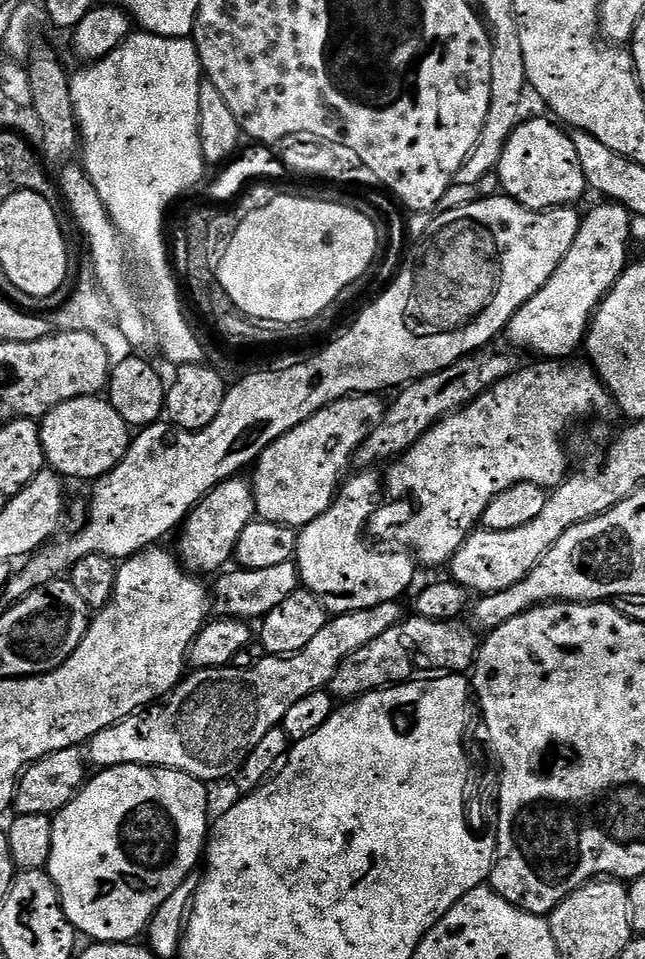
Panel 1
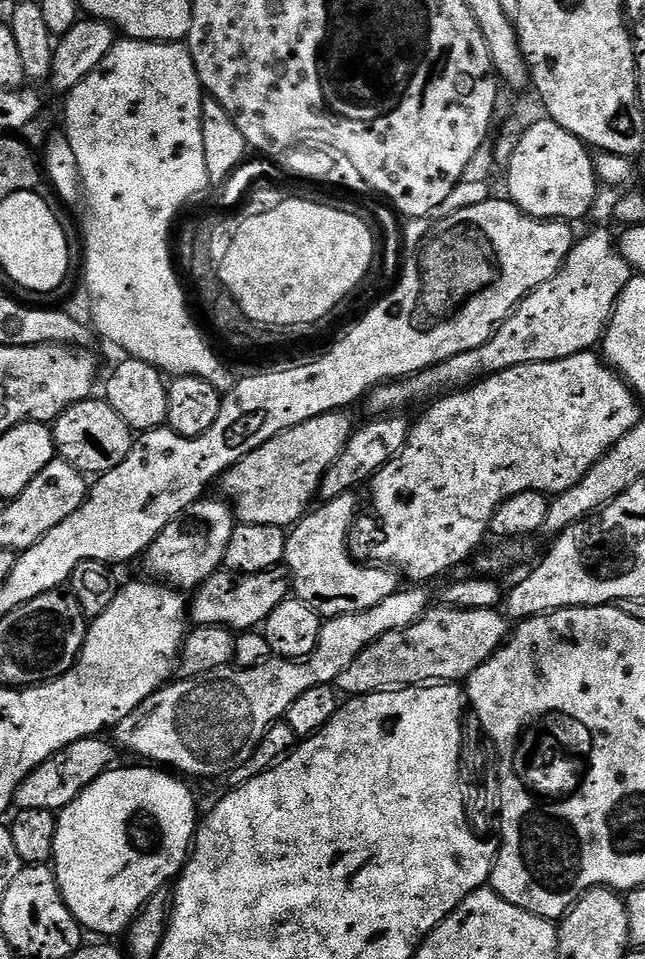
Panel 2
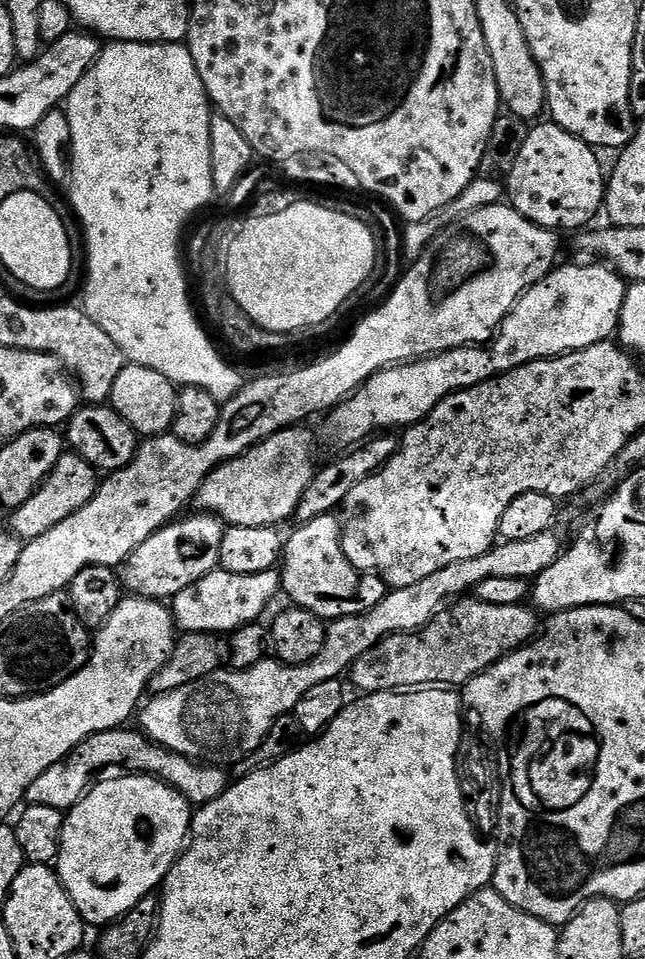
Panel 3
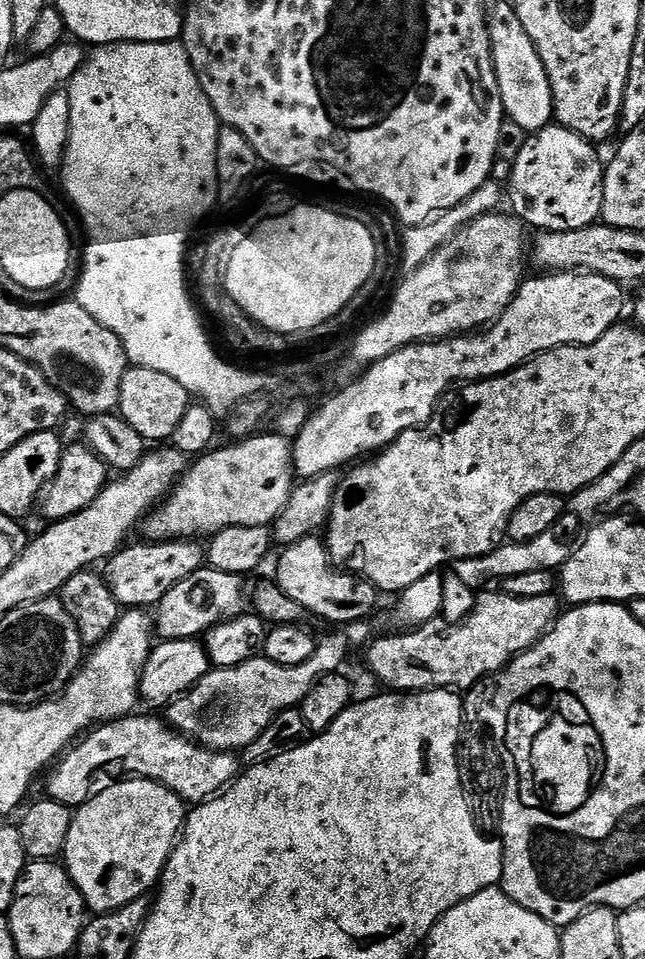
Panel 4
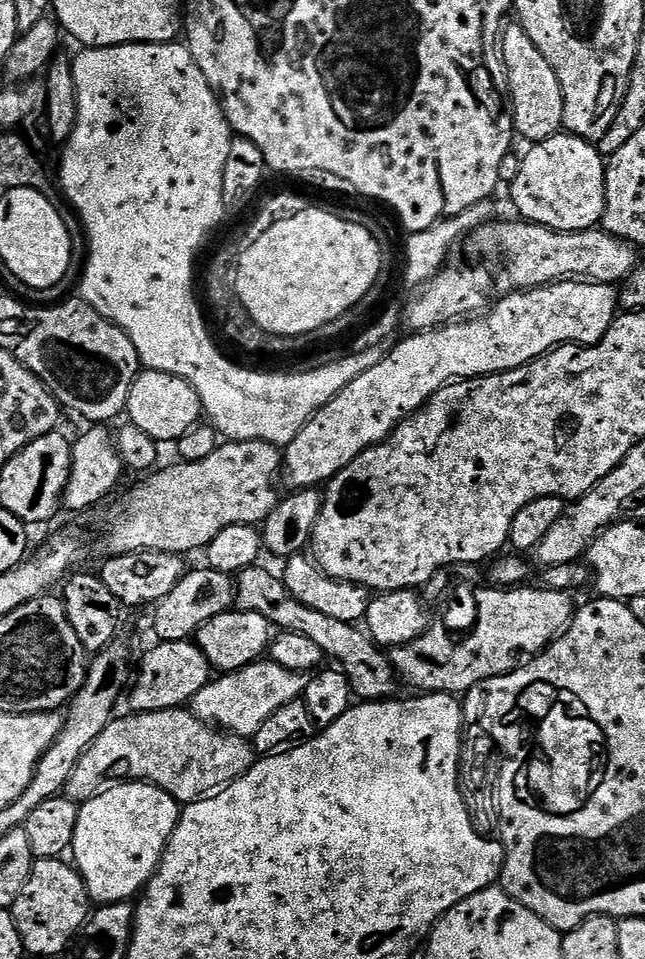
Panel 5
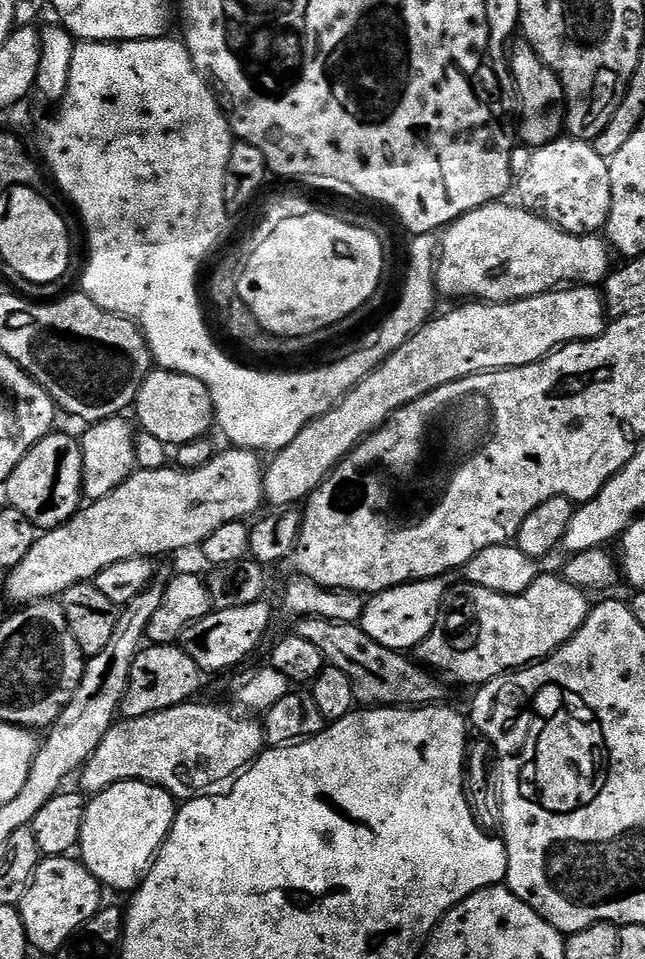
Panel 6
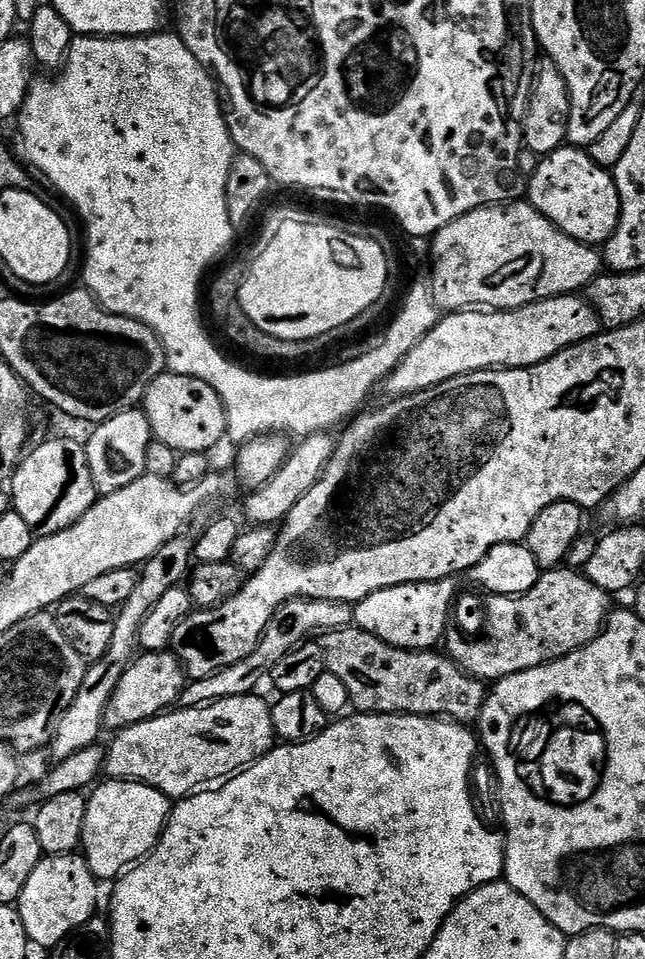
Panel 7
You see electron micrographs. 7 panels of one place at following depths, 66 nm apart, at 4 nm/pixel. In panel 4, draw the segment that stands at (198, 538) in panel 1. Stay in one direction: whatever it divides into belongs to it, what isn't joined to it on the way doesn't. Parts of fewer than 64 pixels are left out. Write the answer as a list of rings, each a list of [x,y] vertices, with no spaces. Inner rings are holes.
[[[199,539],[143,543],[129,543],[119,548],[114,555],[108,557],[102,568],[104,580],[124,610],[151,609],[159,604],[162,598],[166,598],[166,594],[170,594],[170,590],[174,590],[178,582],[190,578],[190,574],[194,574],[206,564],[206,548]]]

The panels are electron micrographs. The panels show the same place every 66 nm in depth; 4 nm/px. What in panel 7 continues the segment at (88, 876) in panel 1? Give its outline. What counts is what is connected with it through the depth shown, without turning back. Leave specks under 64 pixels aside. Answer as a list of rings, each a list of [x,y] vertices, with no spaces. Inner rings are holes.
[[[110,779],[97,783],[88,796],[86,822],[82,822],[82,838],[80,839],[84,861],[96,875],[97,881],[115,881],[133,866],[139,864],[160,840],[164,825],[168,823],[169,811],[169,797],[164,796],[157,788],[149,784],[139,784],[133,780]]]

